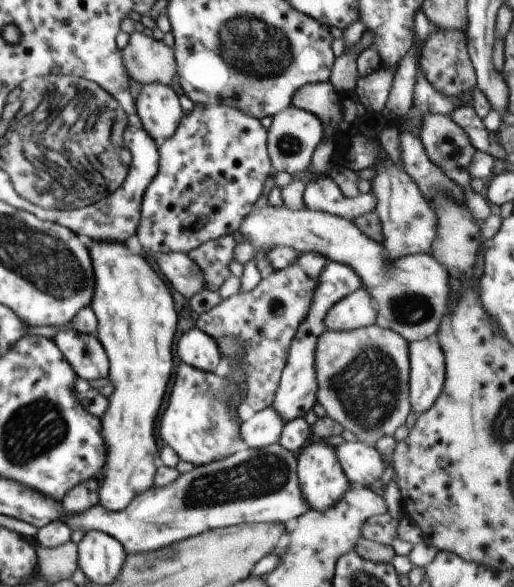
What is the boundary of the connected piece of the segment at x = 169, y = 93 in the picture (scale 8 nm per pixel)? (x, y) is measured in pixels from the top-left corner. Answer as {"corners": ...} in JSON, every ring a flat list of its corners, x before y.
{"corners":[[147,84,136,101,141,123,159,147,175,133,184,116,179,96,172,87]]}

